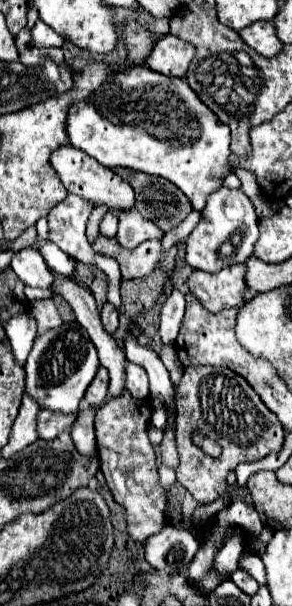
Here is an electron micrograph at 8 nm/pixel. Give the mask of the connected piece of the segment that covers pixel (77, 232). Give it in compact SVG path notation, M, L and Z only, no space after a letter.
M72 193L66 195L64 201L60 201L50 213L48 213L48 227L50 227L50 241L56 243L64 253L68 253L72 259L80 261L80 263L86 263L86 265L92 265L92 267L98 267L100 271L104 271L110 279L110 284L108 286L107 301L112 303L112 305L120 310L121 306L121 296L120 296L120 269L118 269L118 263L112 259L112 257L104 257L104 255L98 255L88 239L86 239L86 221L90 217L90 211L94 209L92 201L84 201L82 197L76 197Z

